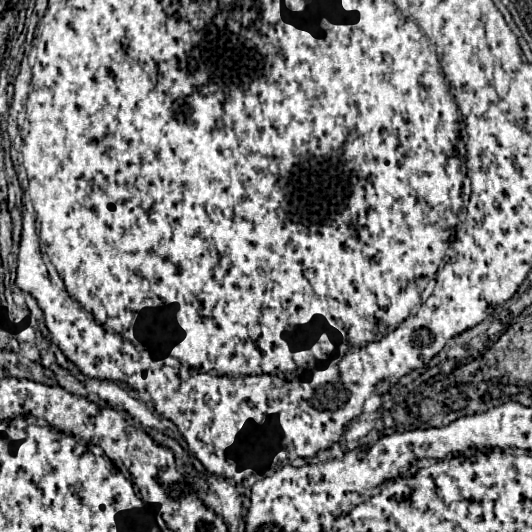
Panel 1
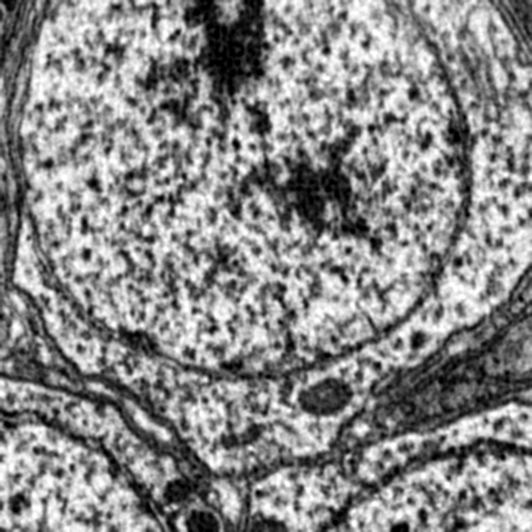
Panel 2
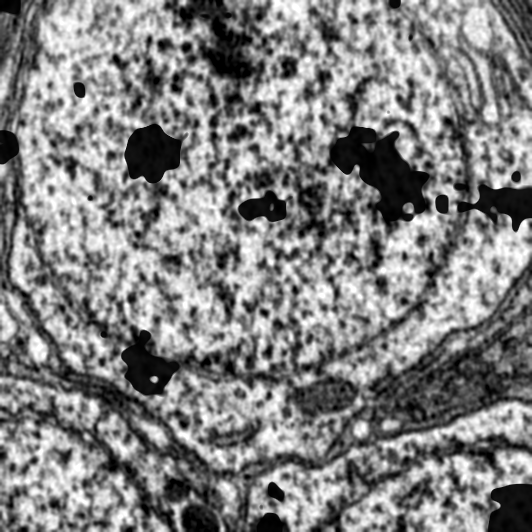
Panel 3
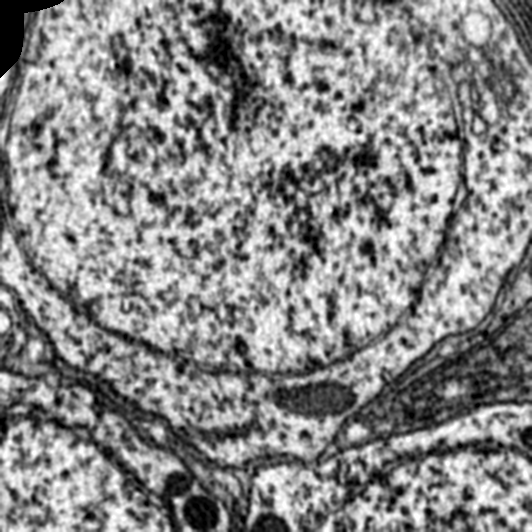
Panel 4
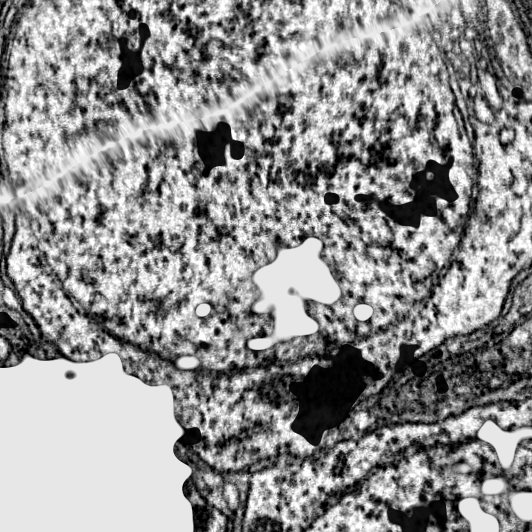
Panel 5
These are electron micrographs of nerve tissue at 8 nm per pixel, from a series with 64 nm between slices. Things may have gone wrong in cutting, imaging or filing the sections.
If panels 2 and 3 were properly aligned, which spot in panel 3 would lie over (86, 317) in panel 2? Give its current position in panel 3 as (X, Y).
(86, 317)

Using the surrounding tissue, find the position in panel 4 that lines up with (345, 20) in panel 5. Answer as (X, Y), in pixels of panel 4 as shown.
(346, 30)

